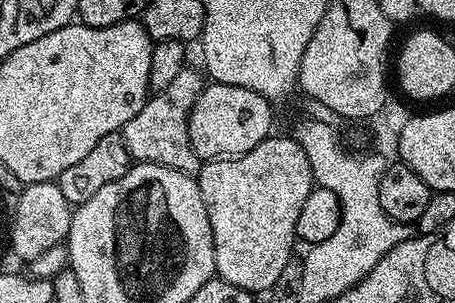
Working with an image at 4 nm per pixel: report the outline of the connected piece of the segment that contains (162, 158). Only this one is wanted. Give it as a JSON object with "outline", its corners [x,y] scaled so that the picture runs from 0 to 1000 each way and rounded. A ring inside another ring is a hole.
{"outline":[[[409,218],[374,267],[374,284],[354,304],[334,304],[323,337],[277,403],[268,429],[277,495],[292,531],[310,541],[345,541],[365,548],[374,561],[391,561],[400,574],[424,587],[437,584],[444,531],[418,482],[413,406],[418,363],[426,363],[426,337],[435,337],[435,310],[453,284],[453,251],[437,221]]]}

